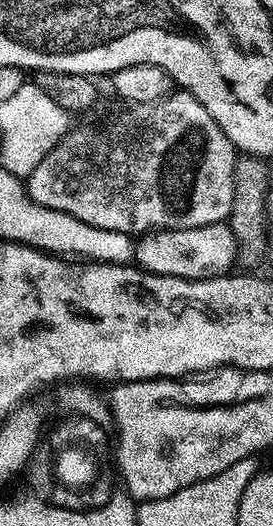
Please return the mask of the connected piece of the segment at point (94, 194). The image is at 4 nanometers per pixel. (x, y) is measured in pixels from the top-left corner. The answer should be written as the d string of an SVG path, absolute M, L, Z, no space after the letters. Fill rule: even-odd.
M175 89L168 97L160 101L151 103L135 103L127 106L126 111L118 115L115 123L106 123L103 127L90 127L87 131L78 132L77 129L67 133L55 147L32 169L32 173L25 180L25 188L29 191L32 201L46 206L48 209L59 210L60 213L70 214L90 226L96 226L104 230L122 231L127 233L147 233L153 229L188 230L198 226L210 226L213 223L225 223L229 220L230 210L232 209L232 193L234 192L234 161L236 158L236 148L232 140L226 136L224 129L212 121L212 113L196 101L187 91Z

